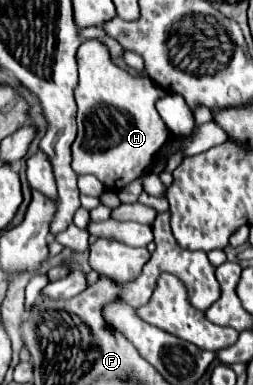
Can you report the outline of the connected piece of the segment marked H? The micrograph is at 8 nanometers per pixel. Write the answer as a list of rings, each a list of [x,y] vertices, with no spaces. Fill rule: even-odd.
[[[97,38],[85,40],[79,46],[77,64],[79,86],[75,88],[75,100],[79,106],[79,134],[71,146],[71,166],[77,176],[91,174],[107,190],[121,190],[141,174],[159,148],[169,140],[169,128],[155,110],[155,102],[165,96],[165,90],[155,86],[151,78],[129,76],[117,68],[111,62],[107,46]]]

